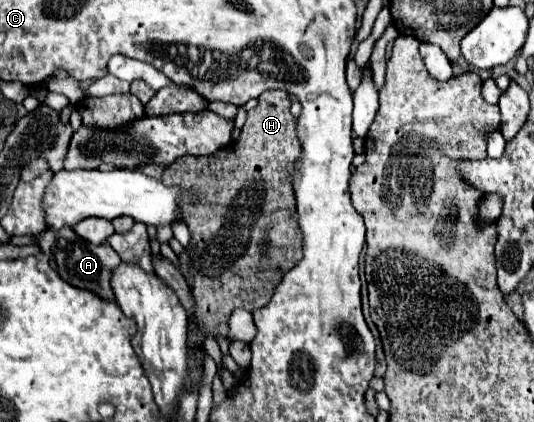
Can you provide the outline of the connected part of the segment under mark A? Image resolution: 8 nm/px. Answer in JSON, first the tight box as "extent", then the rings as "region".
{"extent":[38,227,122,301],"region":[[[62,227],[62,229],[46,229],[44,233],[40,233],[38,235],[38,245],[44,251],[44,255],[48,255],[50,267],[56,269],[56,273],[64,281],[68,281],[74,287],[92,291],[106,301],[114,301],[114,291],[110,287],[110,277],[112,277],[112,271],[116,269],[116,265],[120,265],[122,261],[120,261],[118,253],[108,243],[102,243],[102,245],[86,243],[70,227]]]}

